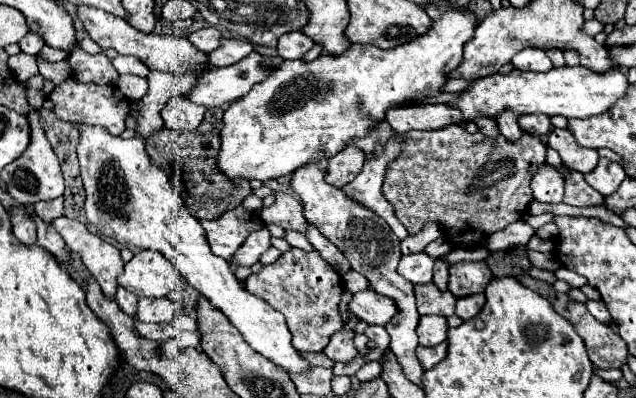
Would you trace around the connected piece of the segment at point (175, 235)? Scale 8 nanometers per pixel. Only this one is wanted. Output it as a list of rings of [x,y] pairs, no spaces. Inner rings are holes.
[[[79,124],[79,134],[77,158],[87,192],[85,212],[89,222],[95,224],[103,236],[113,238],[119,244],[161,252],[181,270],[185,280],[197,292],[229,318],[255,352],[287,372],[309,370],[309,362],[291,344],[285,316],[273,310],[265,300],[249,294],[231,272],[229,262],[211,252],[199,220],[189,214],[169,176],[149,160],[145,140],[139,136],[125,140],[121,136],[111,136],[101,126],[87,124]]]

